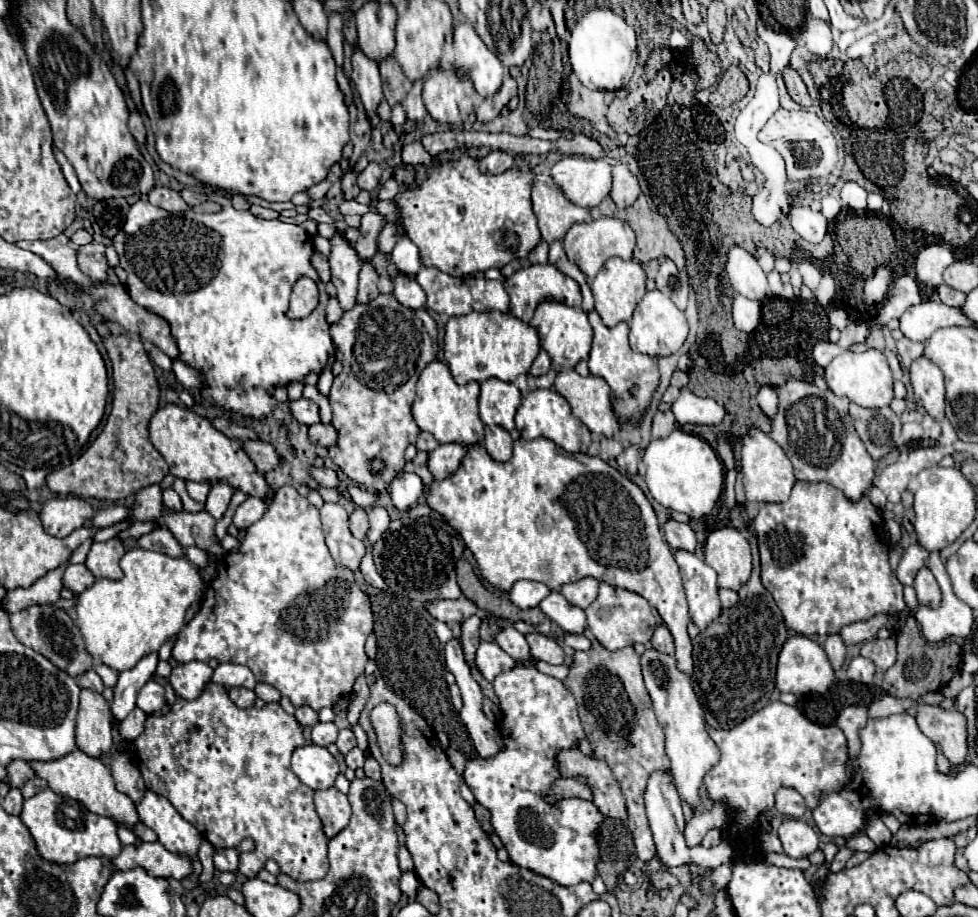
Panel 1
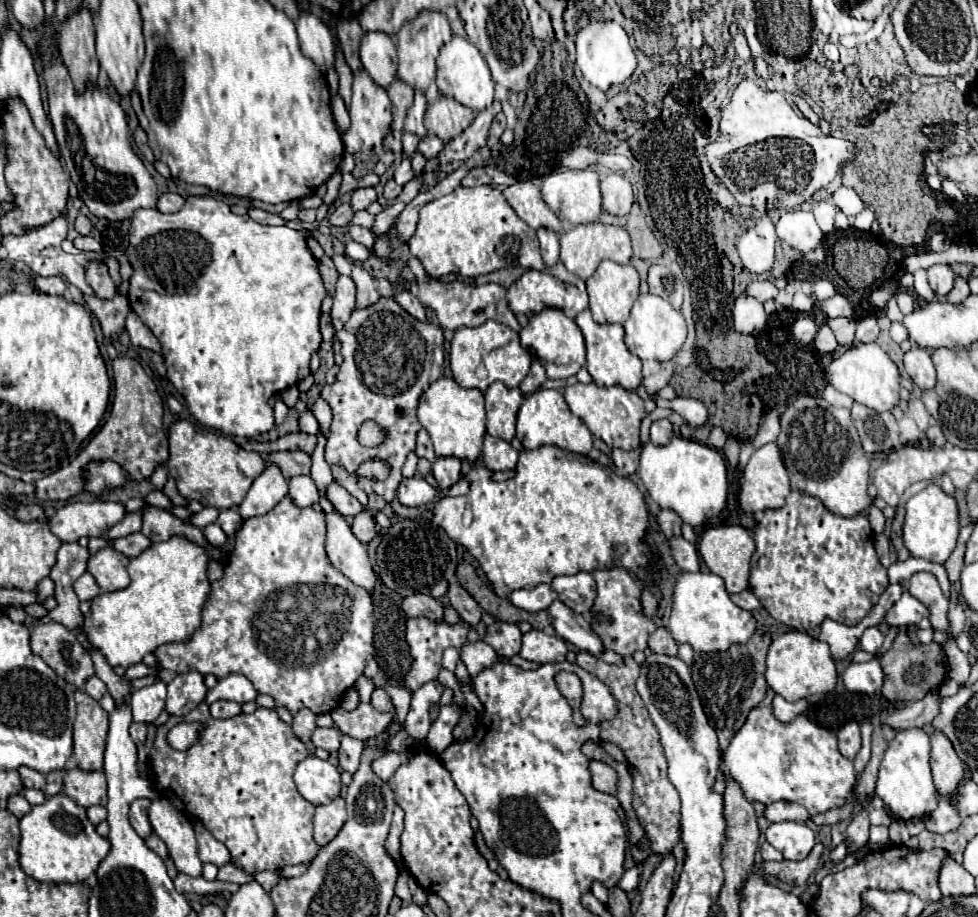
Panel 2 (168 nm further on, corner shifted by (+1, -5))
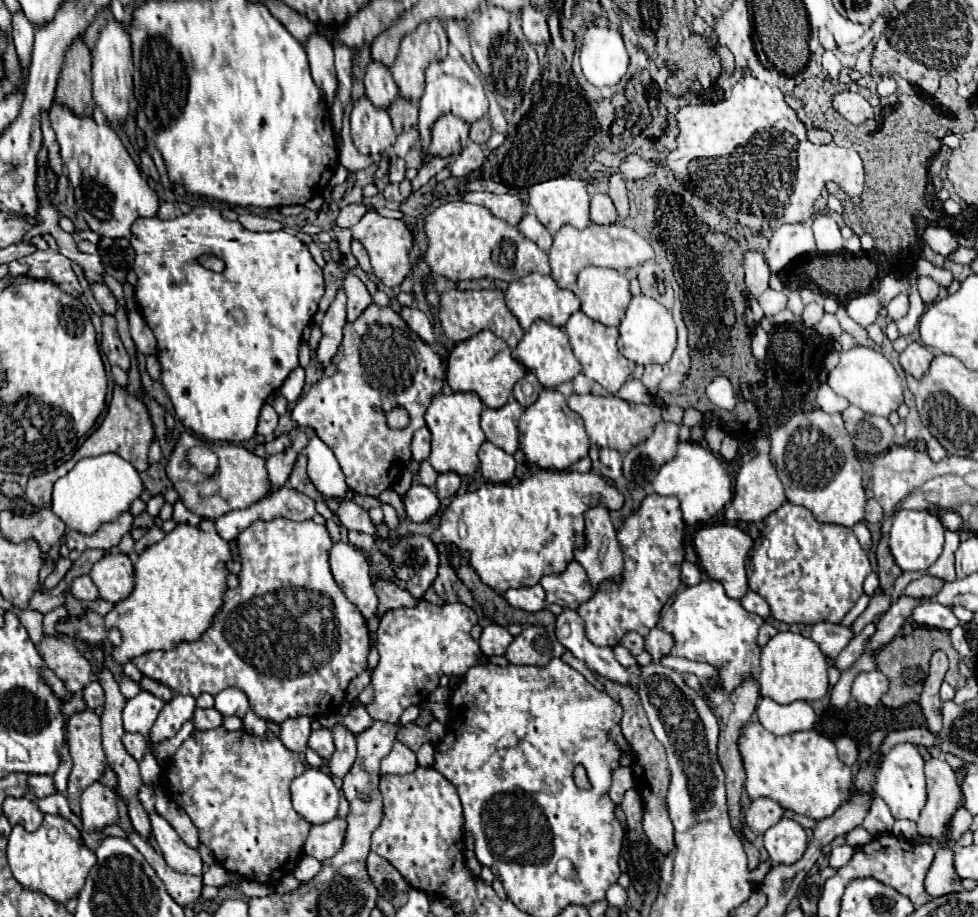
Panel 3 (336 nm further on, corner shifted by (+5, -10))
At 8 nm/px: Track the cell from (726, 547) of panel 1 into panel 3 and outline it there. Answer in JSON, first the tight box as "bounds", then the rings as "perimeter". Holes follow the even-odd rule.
{"bounds":[694,525,752,599],"perimeter":[[[712,525],[712,527],[702,527],[696,537],[694,537],[694,547],[700,559],[700,565],[704,567],[704,571],[720,581],[724,585],[724,591],[728,597],[732,599],[742,599],[748,591],[748,581],[746,581],[746,555],[752,547],[752,539],[740,531],[738,527],[732,525]]]}

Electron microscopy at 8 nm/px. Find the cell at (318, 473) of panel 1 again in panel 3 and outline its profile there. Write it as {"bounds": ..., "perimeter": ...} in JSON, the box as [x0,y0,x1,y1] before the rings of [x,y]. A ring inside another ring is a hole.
{"bounds":[336,499,376,537],"perimeter":[[[340,499],[336,517],[340,519],[340,523],[342,523],[346,529],[364,531],[364,533],[376,537],[376,535],[374,535],[374,525],[372,525],[368,513],[366,513],[364,509],[360,509],[352,499]]]}

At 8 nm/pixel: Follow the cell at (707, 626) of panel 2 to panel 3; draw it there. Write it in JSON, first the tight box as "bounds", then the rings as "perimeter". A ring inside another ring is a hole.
{"bounds":[660,579,762,691],"perimeter":[[[712,579],[680,589],[660,619],[662,629],[674,639],[672,655],[716,665],[724,673],[720,677],[724,691],[734,691],[746,677],[758,679],[760,647],[756,645],[756,637],[762,623],[762,617],[748,613],[740,601],[726,597],[722,583]]]}

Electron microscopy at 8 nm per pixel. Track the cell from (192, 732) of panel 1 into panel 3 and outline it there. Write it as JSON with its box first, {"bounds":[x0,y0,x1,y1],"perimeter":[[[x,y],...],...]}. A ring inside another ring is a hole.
{"bounds":[166,727,312,885],"perimeter":[[[216,727],[210,731],[194,731],[192,737],[180,745],[166,767],[166,793],[190,815],[198,827],[200,841],[214,853],[216,861],[226,871],[236,871],[250,881],[270,885],[278,883],[294,869],[312,827],[300,813],[294,811],[288,789],[290,781],[304,769],[306,765],[300,761],[300,755],[288,751],[272,731],[254,735],[244,729],[228,731],[224,727]]]}

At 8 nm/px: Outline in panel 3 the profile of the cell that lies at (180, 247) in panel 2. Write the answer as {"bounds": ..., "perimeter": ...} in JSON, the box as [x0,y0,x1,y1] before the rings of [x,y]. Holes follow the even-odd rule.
{"bounds":[130,205,324,443],"perimeter":[[[210,205],[194,207],[190,213],[180,215],[176,219],[170,219],[170,221],[162,221],[158,217],[140,217],[132,225],[130,245],[136,253],[136,257],[134,257],[134,271],[138,275],[138,283],[134,287],[136,305],[138,305],[140,315],[146,319],[148,327],[154,331],[154,335],[158,339],[158,361],[162,365],[160,383],[162,383],[166,395],[170,397],[178,419],[184,423],[184,427],[192,429],[194,433],[198,433],[210,441],[242,443],[242,441],[252,439],[256,435],[260,411],[262,411],[262,405],[266,403],[268,395],[276,393],[282,387],[282,383],[286,381],[286,377],[298,367],[298,349],[300,349],[300,341],[302,341],[302,331],[308,325],[308,321],[312,321],[314,313],[318,311],[318,301],[324,295],[322,269],[314,263],[308,247],[296,235],[286,233],[286,231],[274,231],[274,233],[248,231],[238,221],[224,219],[220,215],[220,211],[210,207]],[[204,253],[212,253],[218,259],[222,259],[226,263],[226,271],[214,273],[214,271],[204,269],[198,263],[198,257]]]}

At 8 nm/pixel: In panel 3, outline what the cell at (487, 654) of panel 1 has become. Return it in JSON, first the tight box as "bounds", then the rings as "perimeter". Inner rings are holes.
{"bounds":[366,599,482,723],"perimeter":[[[424,599],[408,609],[388,611],[378,627],[378,653],[380,661],[372,675],[374,701],[366,705],[366,711],[376,721],[398,723],[404,709],[420,705],[436,689],[440,675],[462,677],[466,671],[480,663],[482,651],[470,637],[470,629],[478,617],[474,609],[462,603],[446,603],[436,607]]]}

